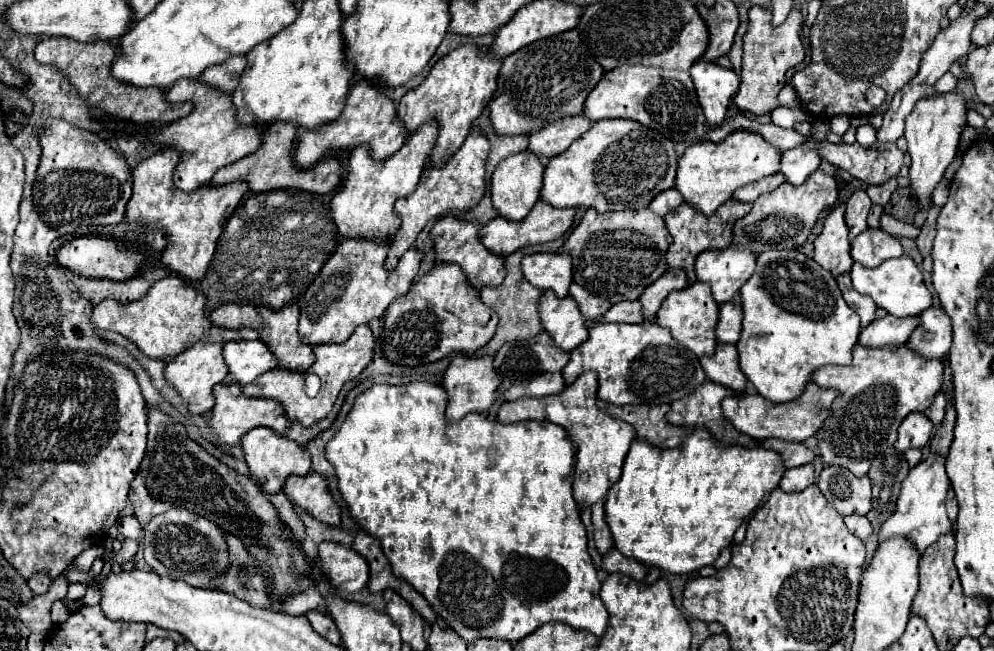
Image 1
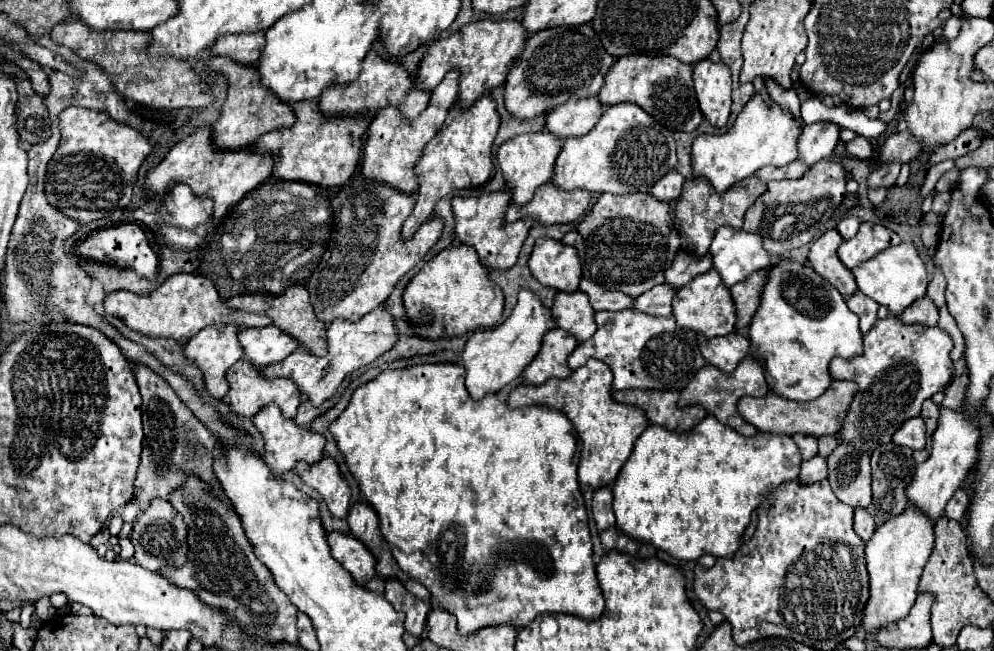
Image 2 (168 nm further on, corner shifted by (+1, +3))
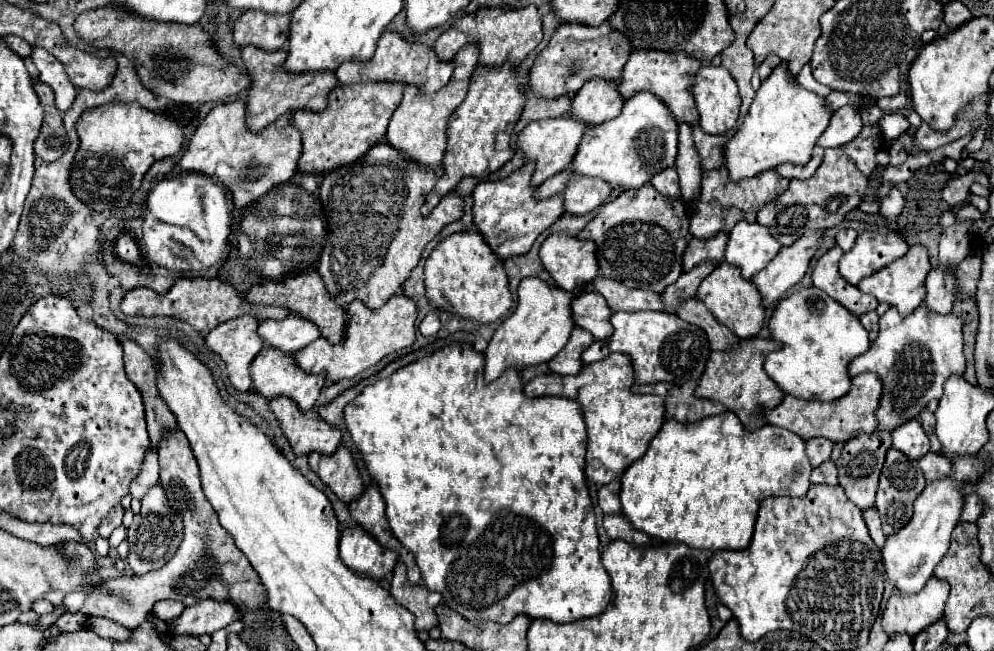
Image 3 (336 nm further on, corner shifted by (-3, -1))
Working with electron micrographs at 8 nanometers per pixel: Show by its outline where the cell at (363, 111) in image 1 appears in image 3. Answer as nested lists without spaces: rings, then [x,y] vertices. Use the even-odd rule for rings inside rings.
[[[384,30],[380,40],[378,40],[376,52],[370,60],[366,60],[366,62],[356,62],[356,60],[346,62],[336,70],[336,76],[338,76],[340,84],[404,82],[404,84],[418,86],[424,94],[434,94],[442,86],[446,86],[446,82],[452,76],[452,70],[454,70],[454,60],[450,60],[450,62],[440,60],[432,46],[422,44],[422,42],[410,42],[410,40],[404,40],[398,32]]]

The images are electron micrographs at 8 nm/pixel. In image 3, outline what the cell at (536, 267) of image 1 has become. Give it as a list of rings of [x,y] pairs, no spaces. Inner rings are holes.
[[[568,232],[550,234],[540,246],[540,258],[554,282],[568,292],[578,284],[594,280],[598,274],[596,244],[570,236]]]

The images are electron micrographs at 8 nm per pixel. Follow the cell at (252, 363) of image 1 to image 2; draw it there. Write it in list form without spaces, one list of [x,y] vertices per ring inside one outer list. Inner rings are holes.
[[[276,326],[266,328],[244,328],[238,332],[238,342],[244,350],[244,360],[256,368],[266,368],[284,360],[298,348],[292,336],[282,332]]]

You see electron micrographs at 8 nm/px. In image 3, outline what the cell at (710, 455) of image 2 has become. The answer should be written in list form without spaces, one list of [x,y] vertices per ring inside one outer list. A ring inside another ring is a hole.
[[[734,412],[702,418],[694,424],[666,420],[652,438],[648,452],[622,474],[622,512],[634,528],[666,542],[684,542],[700,550],[742,550],[750,544],[760,502],[768,496],[804,496],[810,488],[812,466],[804,440],[772,424],[746,430]]]

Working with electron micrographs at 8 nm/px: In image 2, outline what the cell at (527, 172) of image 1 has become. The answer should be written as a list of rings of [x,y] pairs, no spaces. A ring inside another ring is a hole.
[[[544,132],[530,134],[530,136],[518,136],[514,140],[504,142],[498,148],[498,166],[504,174],[506,186],[512,192],[512,202],[514,204],[528,204],[542,184],[546,184],[552,178],[552,168],[554,160],[560,152],[560,140],[554,140],[554,136],[546,136]]]

